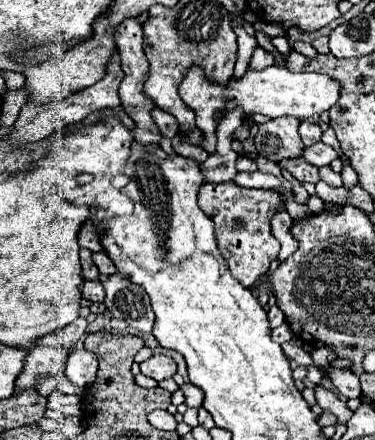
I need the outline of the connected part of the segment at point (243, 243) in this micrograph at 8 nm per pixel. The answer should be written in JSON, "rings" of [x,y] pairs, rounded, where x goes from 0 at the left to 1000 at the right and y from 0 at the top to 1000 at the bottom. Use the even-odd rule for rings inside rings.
{"rings":[[[600,414],[600,418],[541,418],[531,432],[531,468],[563,491],[573,505],[573,532],[579,532],[579,555],[584,568],[595,573],[595,586],[605,591],[605,605],[616,609],[616,623],[648,645],[669,650],[680,645],[696,627],[717,618],[717,600],[739,586],[744,577],[744,550],[723,532],[723,495],[733,491],[739,477],[760,473],[760,445],[739,432],[680,432],[680,427],[643,427],[627,414]]]}

